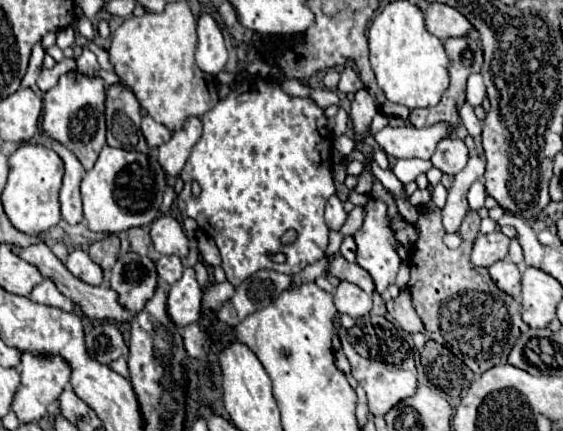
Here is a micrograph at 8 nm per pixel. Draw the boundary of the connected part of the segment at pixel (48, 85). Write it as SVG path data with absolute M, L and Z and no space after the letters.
M65 58L65 60L59 62L59 64L55 64L53 68L43 68L43 70L41 70L41 76L39 76L39 80L37 80L39 90L41 90L41 92L51 90L51 88L59 82L59 78L61 78L63 74L71 72L71 70L77 70L77 64L75 64L75 60L69 60L69 58Z

